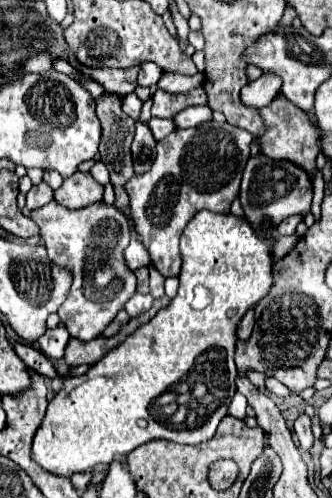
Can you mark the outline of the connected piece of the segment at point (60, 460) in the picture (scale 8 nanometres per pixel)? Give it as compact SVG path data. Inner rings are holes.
M210 211L196 213L180 239L184 263L178 295L166 309L146 325L138 327L84 375L62 377L62 389L52 397L46 417L34 435L32 459L48 473L72 477L74 473L92 471L98 465L110 465L152 439L168 439L182 445L200 445L208 441L216 433L220 419L228 413L228 405L236 393L236 325L252 305L268 295L272 287L270 249L272 241L258 237L246 219ZM196 285L204 285L210 293L208 307L200 311L190 307ZM190 403L196 403L196 407L192 409Z

